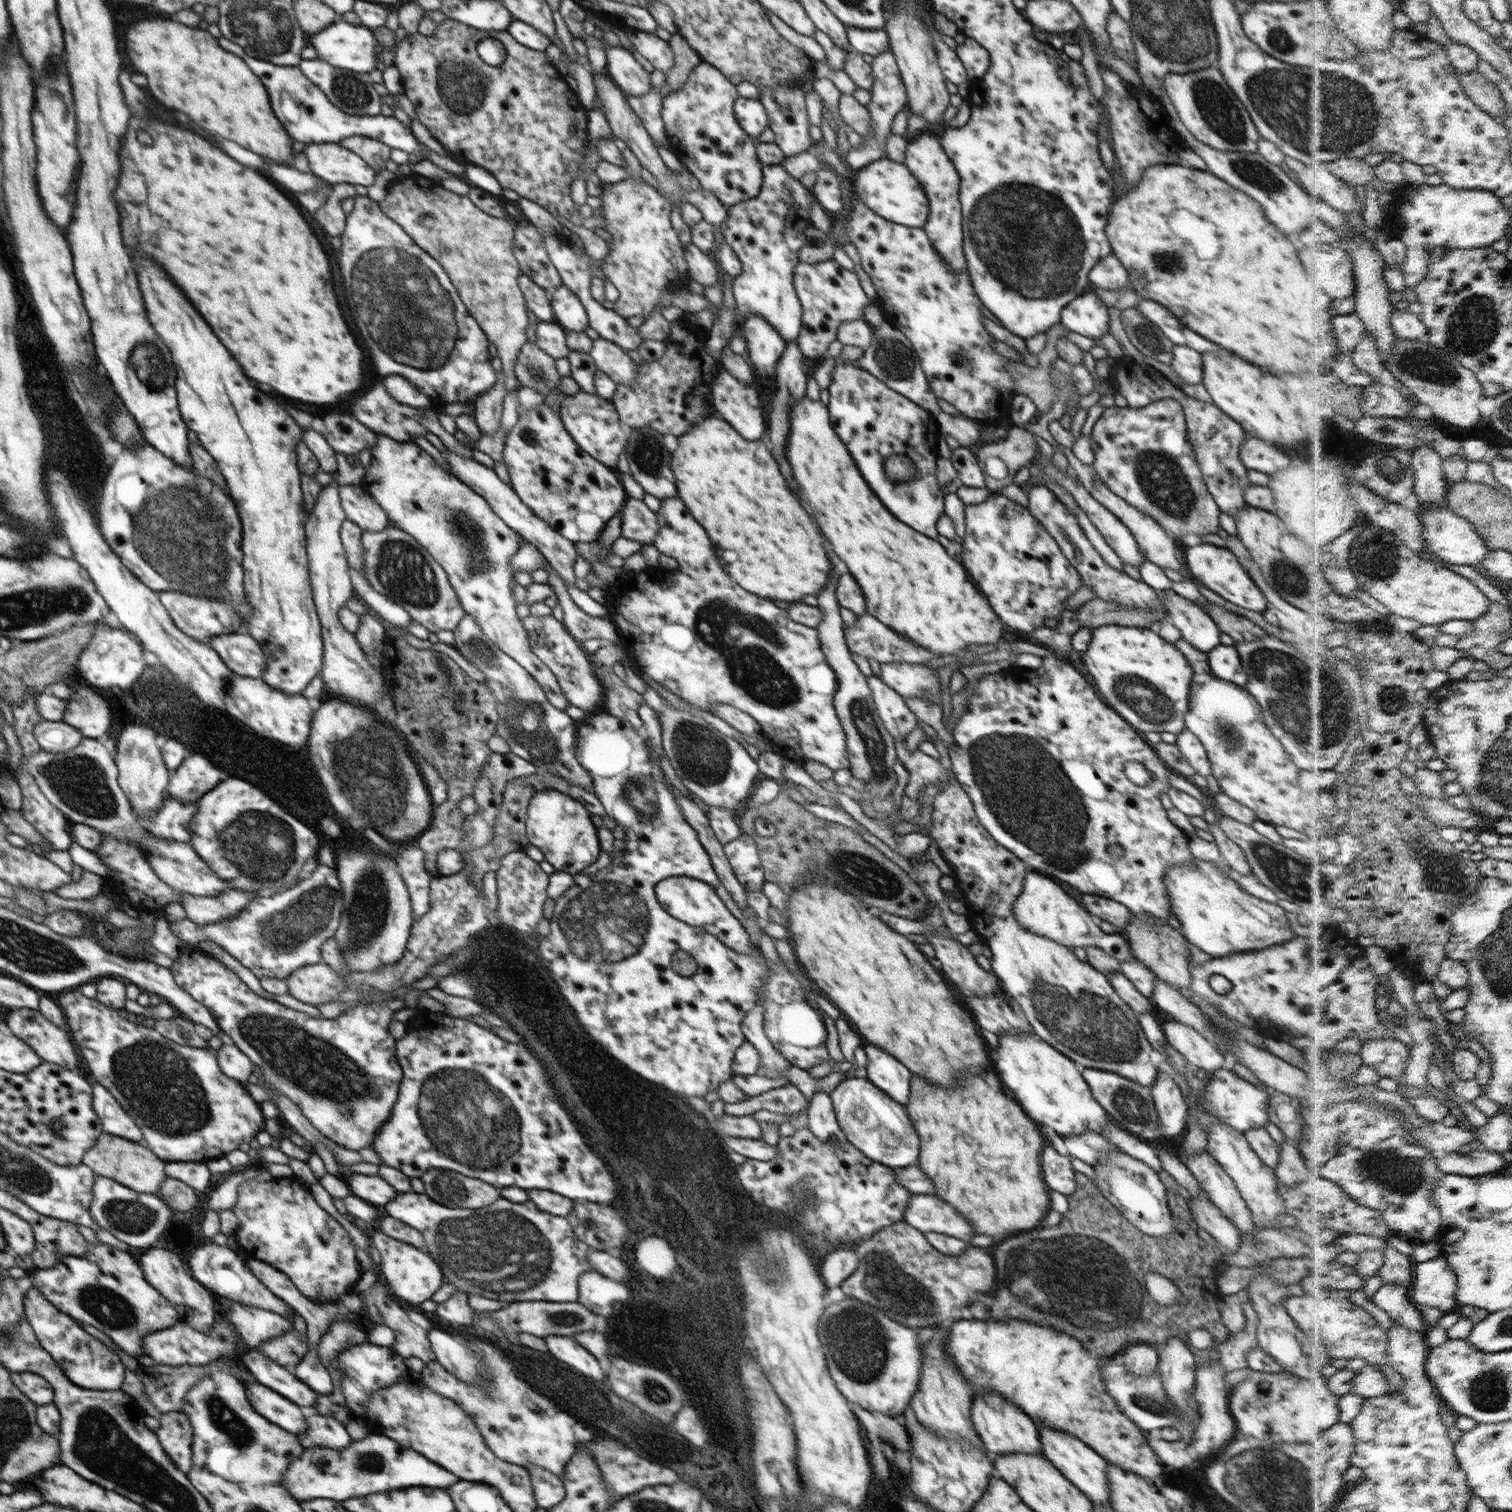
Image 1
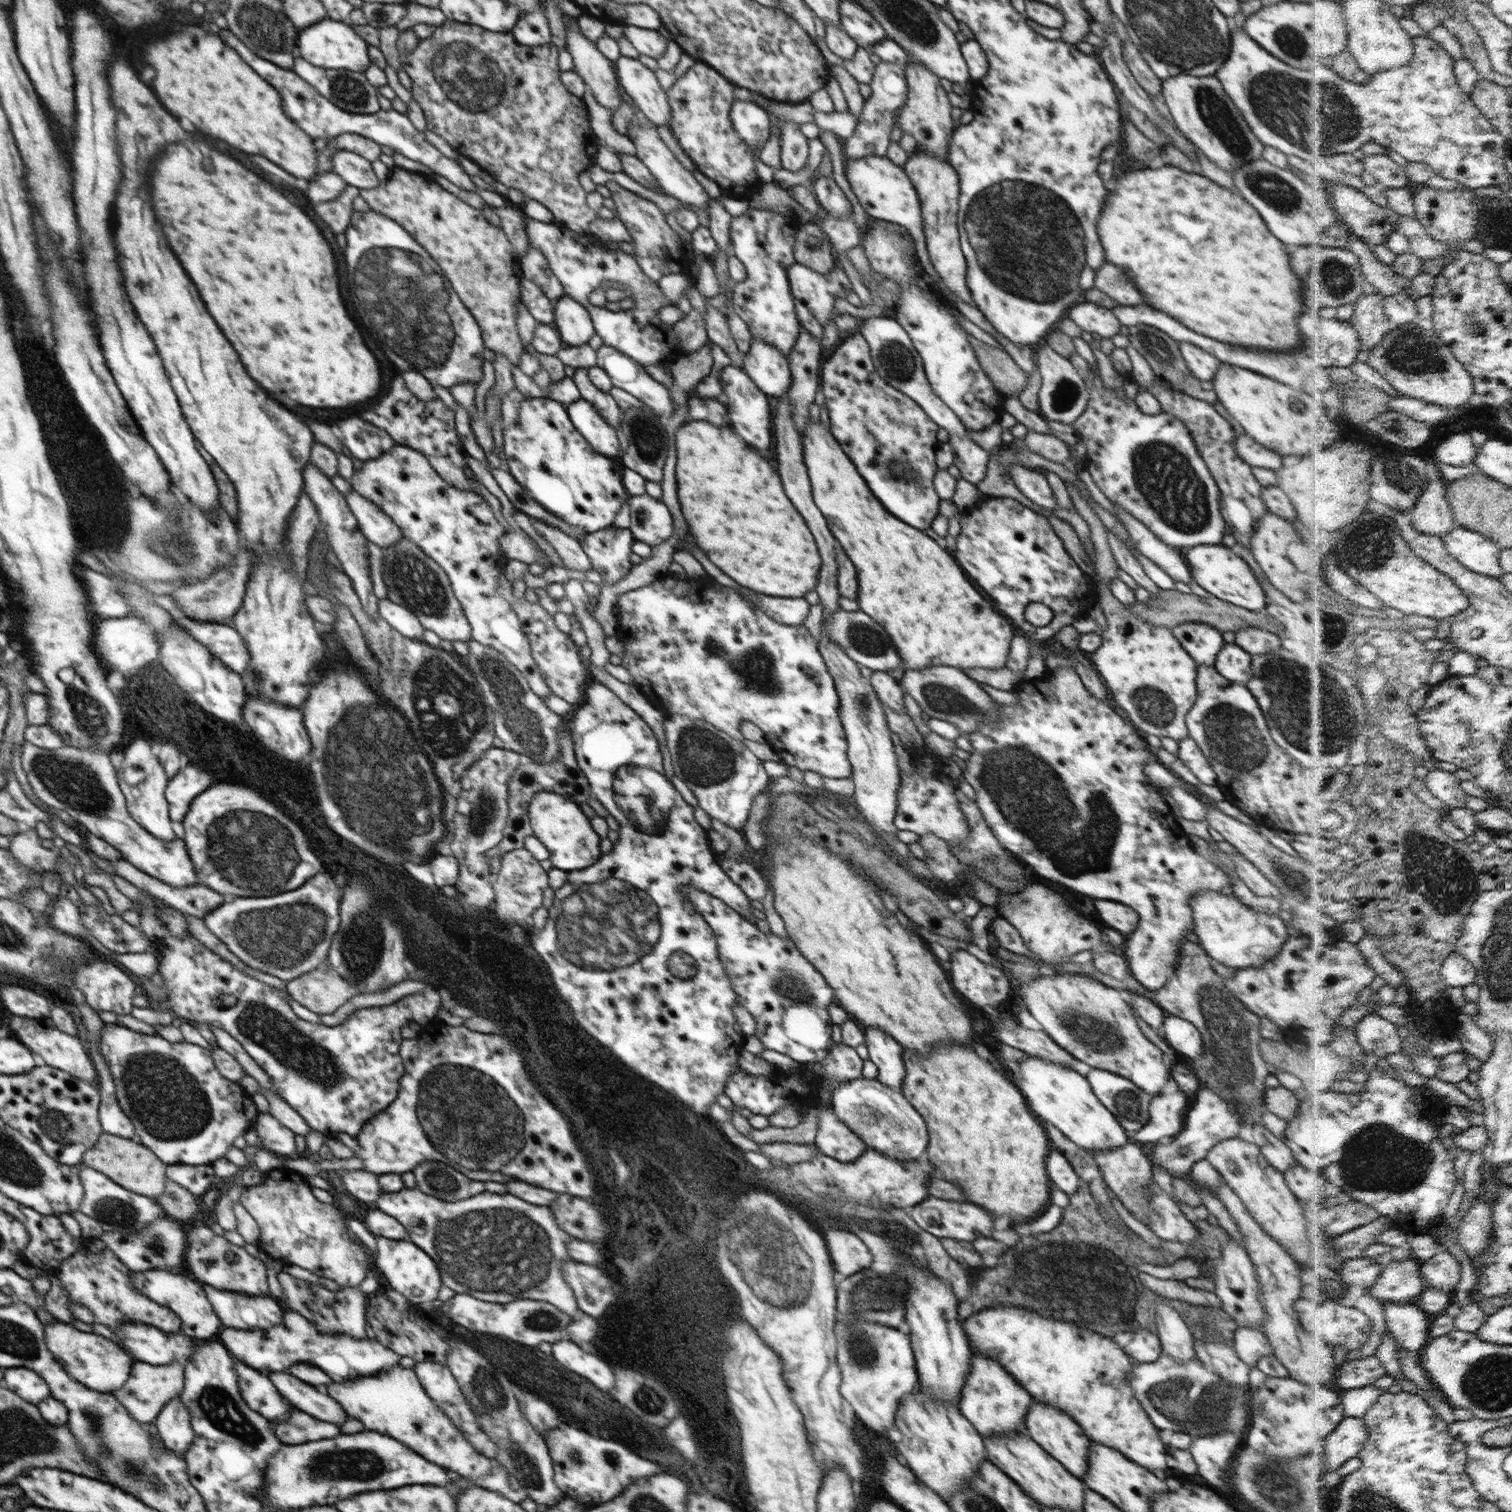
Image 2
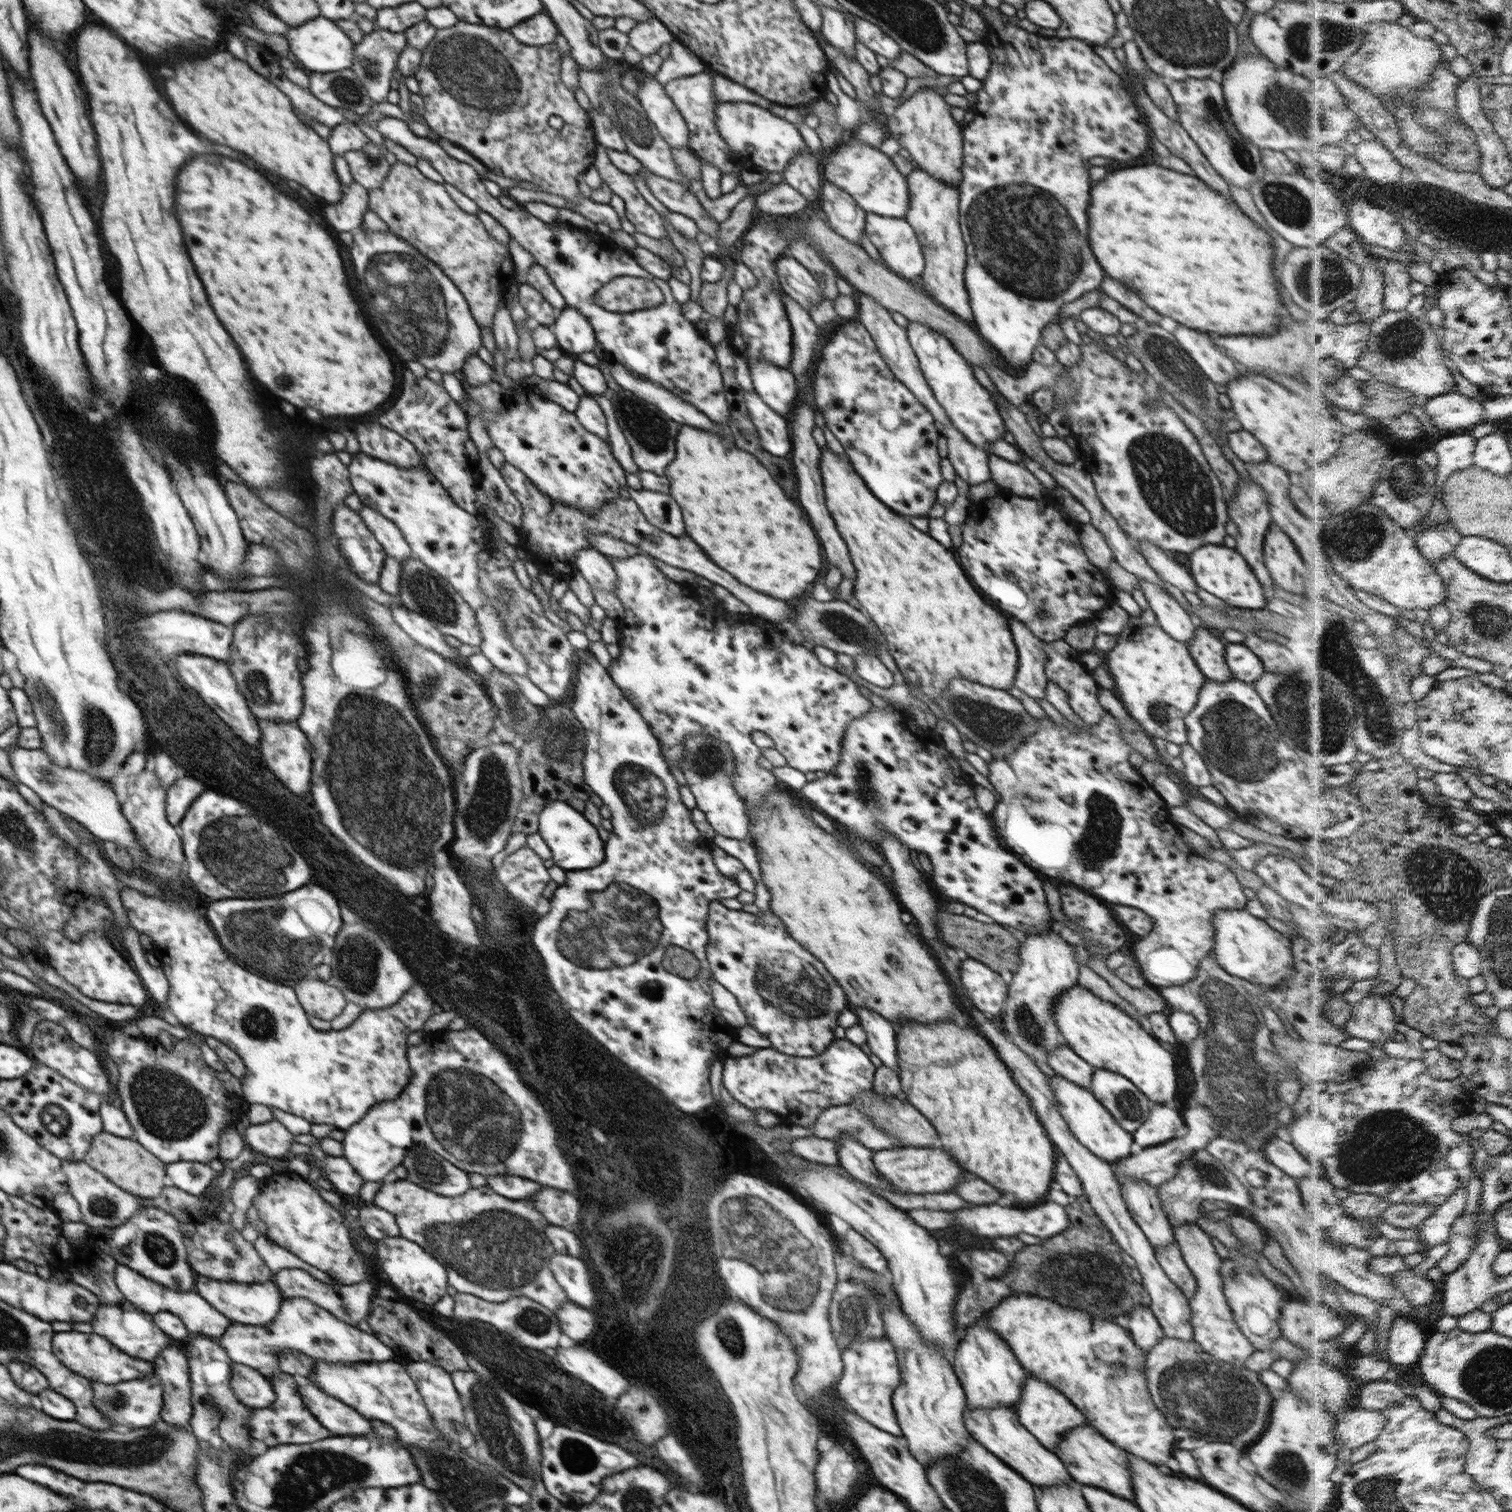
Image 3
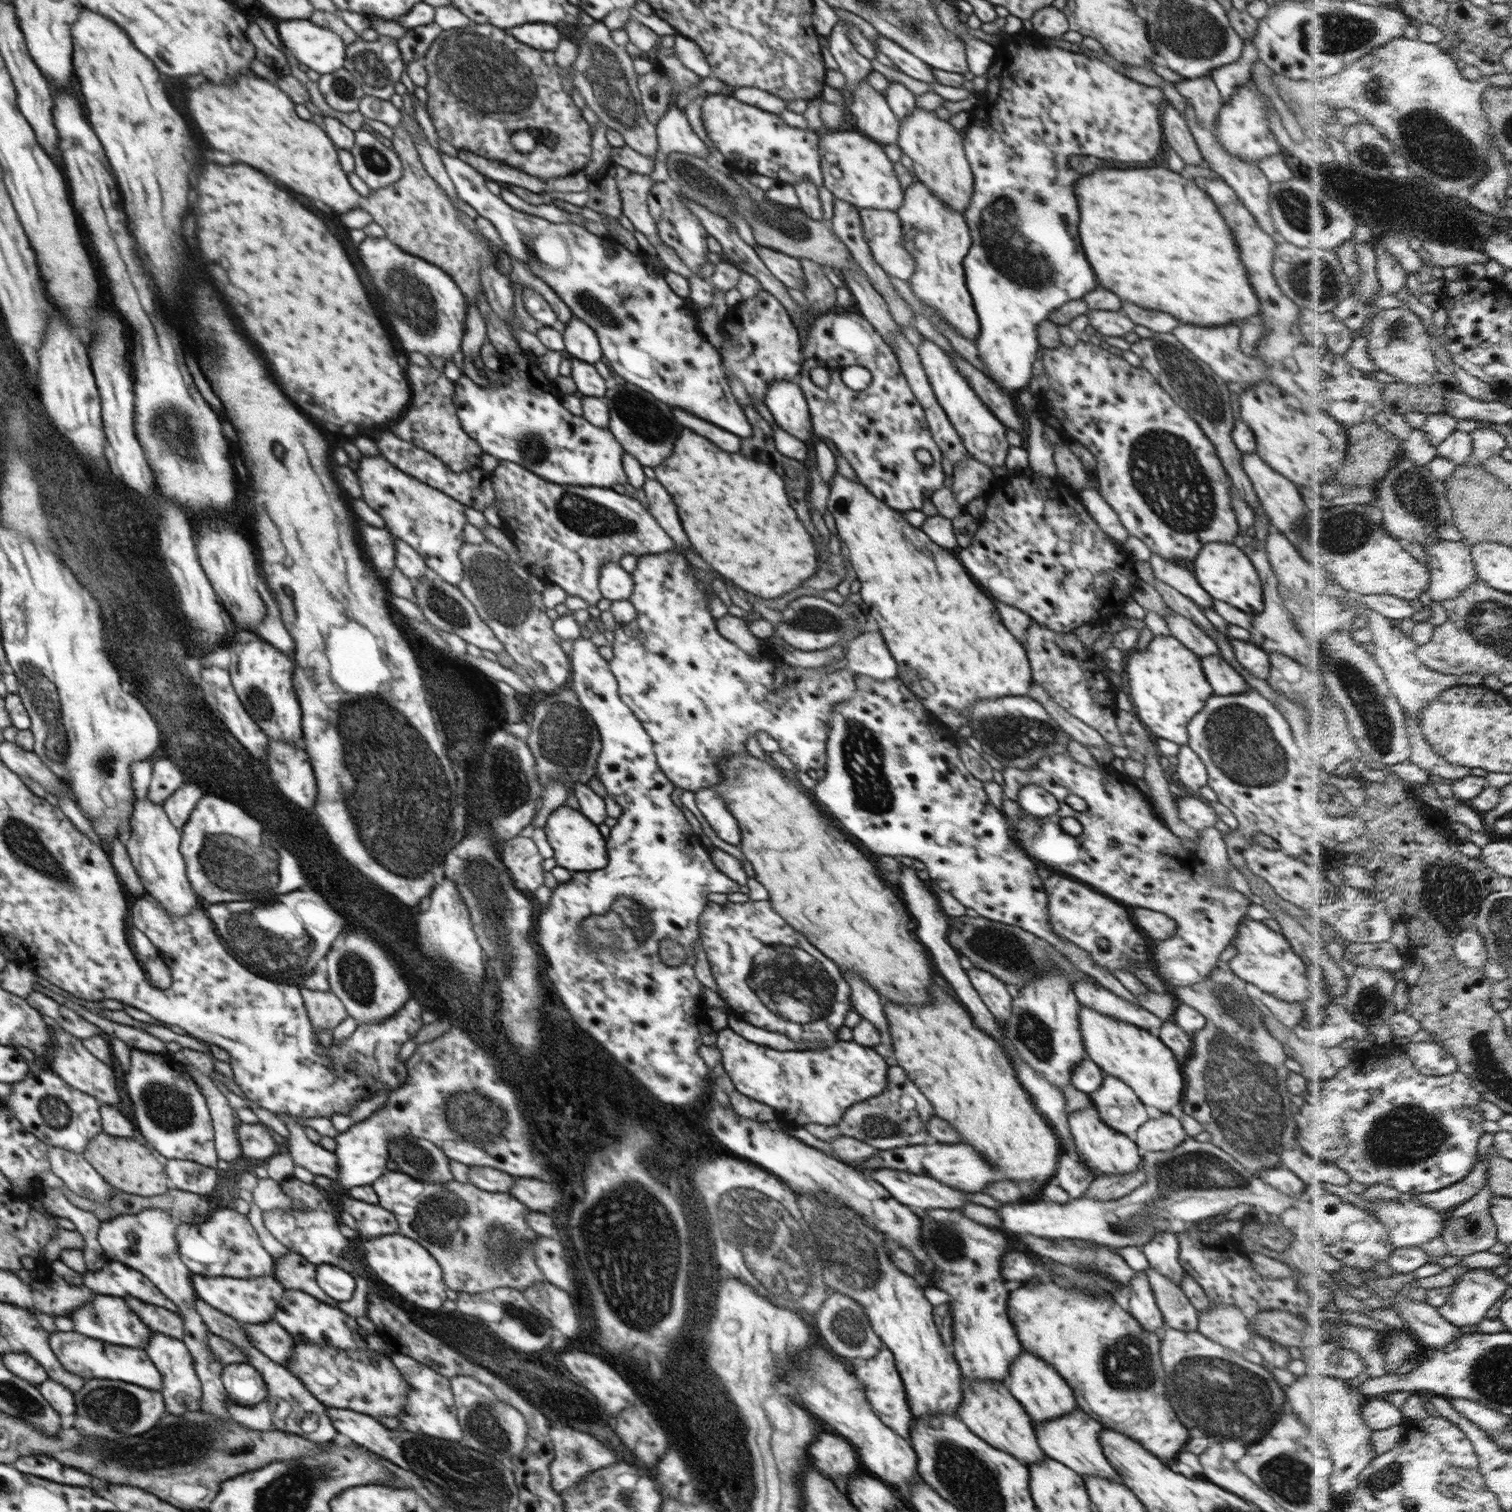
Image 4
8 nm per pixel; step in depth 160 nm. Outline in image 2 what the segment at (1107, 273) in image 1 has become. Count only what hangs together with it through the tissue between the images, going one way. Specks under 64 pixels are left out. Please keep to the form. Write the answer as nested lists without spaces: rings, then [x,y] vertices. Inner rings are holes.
[[[1104,264],[1104,268],[1098,270],[1098,276],[1095,276],[1095,282],[1094,287],[1110,296],[1116,304],[1126,306],[1142,304],[1140,292],[1122,274],[1122,270],[1120,268],[1114,268],[1112,264]]]

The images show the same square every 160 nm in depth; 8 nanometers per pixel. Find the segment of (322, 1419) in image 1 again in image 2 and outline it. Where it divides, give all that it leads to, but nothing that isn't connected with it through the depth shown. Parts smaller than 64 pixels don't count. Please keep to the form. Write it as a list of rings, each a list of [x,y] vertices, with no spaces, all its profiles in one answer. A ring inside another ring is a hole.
[[[292,1408],[292,1414],[284,1419],[284,1422],[278,1422],[274,1427],[274,1434],[280,1442],[284,1444],[304,1444],[312,1440],[324,1440],[326,1438],[336,1438],[342,1434],[340,1426],[326,1424],[322,1420],[314,1420],[312,1416],[298,1412],[298,1408]]]

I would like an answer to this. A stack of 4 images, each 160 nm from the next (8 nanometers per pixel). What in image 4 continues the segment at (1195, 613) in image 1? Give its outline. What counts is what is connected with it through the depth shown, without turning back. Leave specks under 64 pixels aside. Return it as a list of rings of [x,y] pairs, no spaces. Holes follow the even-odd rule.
[[[1220,654],[1204,658],[1202,668],[1204,668],[1204,674],[1214,694],[1220,696],[1242,694],[1251,688],[1244,677],[1232,668]]]

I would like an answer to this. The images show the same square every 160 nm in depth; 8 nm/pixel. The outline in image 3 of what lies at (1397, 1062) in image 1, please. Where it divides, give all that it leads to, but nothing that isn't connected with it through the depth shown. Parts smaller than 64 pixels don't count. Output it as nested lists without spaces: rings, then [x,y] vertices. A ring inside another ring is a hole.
[[[1367,996],[1354,1006],[1353,1016],[1348,1022],[1348,1030],[1351,1036],[1364,1039],[1372,1043],[1388,1044],[1390,1040],[1394,1040],[1394,1036],[1399,1032],[1396,1020],[1396,1010],[1394,1004],[1384,996]]]

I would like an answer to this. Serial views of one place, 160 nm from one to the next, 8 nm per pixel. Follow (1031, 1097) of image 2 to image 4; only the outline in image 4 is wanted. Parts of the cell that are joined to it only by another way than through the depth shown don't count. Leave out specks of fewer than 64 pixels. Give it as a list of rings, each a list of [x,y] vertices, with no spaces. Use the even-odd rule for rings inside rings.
[[[1094,1106],[1071,1112],[1068,1114],[1067,1121],[1074,1139],[1076,1154],[1089,1168],[1098,1170],[1101,1175],[1127,1174],[1137,1170],[1141,1164],[1137,1145],[1129,1137],[1104,1124]]]

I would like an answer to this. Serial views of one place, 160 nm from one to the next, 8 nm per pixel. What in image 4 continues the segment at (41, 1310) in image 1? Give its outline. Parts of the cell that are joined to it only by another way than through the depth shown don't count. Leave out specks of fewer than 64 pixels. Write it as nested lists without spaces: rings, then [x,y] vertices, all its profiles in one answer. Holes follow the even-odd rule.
[[[74,1330],[72,1332],[55,1332],[54,1352],[58,1352],[58,1360],[62,1360],[62,1364],[66,1364],[66,1368],[70,1368],[70,1372],[74,1372],[82,1378],[120,1380],[128,1382],[128,1384],[138,1384],[148,1390],[162,1390],[162,1375],[150,1360],[145,1349],[106,1344],[103,1340],[76,1334]]]

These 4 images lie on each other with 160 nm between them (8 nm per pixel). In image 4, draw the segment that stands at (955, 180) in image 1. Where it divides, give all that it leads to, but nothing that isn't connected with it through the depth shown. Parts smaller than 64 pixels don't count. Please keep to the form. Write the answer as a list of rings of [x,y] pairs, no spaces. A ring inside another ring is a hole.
[[[917,180],[904,191],[902,204],[895,212],[901,222],[902,246],[910,253],[916,265],[915,271],[908,280],[913,294],[923,304],[932,307],[936,314],[939,314],[942,320],[960,335],[974,342],[980,332],[980,322],[978,322],[973,300],[966,286],[963,260],[971,249],[973,240],[964,215],[943,204],[930,192],[930,189],[926,188],[926,185]]]

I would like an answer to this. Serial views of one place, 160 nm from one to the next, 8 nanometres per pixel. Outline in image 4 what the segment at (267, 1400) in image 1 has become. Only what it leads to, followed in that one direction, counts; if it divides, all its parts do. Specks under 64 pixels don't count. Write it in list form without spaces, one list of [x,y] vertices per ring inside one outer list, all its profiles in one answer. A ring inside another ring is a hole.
[[[250,1363],[226,1365],[222,1369],[221,1379],[230,1400],[237,1405],[249,1407],[266,1398],[266,1383]]]

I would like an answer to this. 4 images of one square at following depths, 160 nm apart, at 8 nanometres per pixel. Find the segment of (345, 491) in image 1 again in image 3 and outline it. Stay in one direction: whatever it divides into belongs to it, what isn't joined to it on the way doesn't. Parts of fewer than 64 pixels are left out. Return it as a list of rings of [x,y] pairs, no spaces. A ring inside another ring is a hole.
[[[363,506],[358,514],[376,541],[382,546],[387,557],[394,558],[401,564],[410,559],[412,556],[410,546],[392,520],[384,518],[373,508],[367,506]]]

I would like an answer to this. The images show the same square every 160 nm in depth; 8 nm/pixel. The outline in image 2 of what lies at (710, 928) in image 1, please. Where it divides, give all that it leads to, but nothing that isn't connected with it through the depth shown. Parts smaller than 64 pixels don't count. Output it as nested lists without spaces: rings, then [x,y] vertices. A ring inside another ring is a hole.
[[[683,886],[681,893],[685,899],[690,899],[695,909],[704,917],[704,920],[713,930],[717,942],[718,957],[722,961],[725,973],[729,978],[731,989],[738,995],[738,1003],[754,1017],[756,1021],[756,1038],[768,1050],[776,1050],[786,1054],[799,1064],[818,1063],[828,1056],[832,1047],[831,1039],[832,1020],[828,1014],[828,1007],[836,1004],[834,990],[826,984],[824,976],[810,964],[810,961],[796,948],[794,941],[785,939],[774,933],[762,932],[756,924],[746,920],[731,906],[719,898],[710,896],[706,892]],[[791,1002],[806,1002],[820,1018],[818,1030],[810,1030],[814,1036],[828,1040],[824,1048],[808,1048],[800,1042],[788,1038],[784,1030],[785,1008]]]

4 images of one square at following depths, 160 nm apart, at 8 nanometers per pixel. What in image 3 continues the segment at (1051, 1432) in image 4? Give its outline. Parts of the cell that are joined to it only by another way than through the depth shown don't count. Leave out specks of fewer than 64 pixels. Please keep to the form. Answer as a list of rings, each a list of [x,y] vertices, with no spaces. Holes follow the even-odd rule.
[[[1087,1422],[1082,1426],[1075,1426],[1061,1436],[1062,1440],[1057,1442],[1055,1454],[1068,1468],[1068,1472],[1077,1484],[1102,1488],[1110,1494],[1125,1498],[1134,1502],[1134,1490],[1132,1490],[1132,1470],[1129,1469],[1129,1460],[1124,1450],[1110,1442],[1101,1432],[1092,1428]]]

